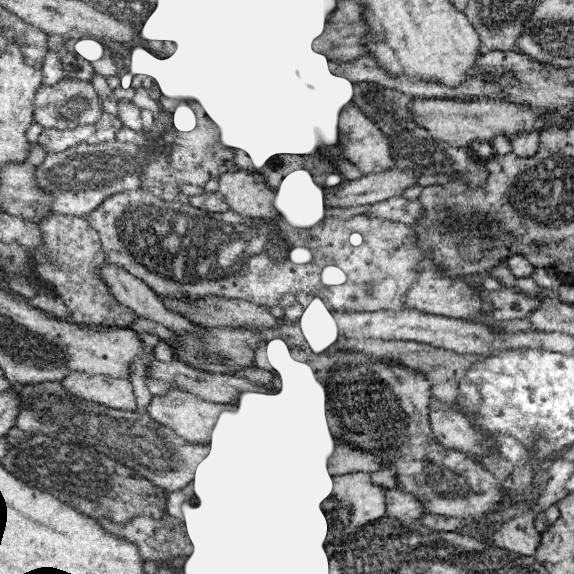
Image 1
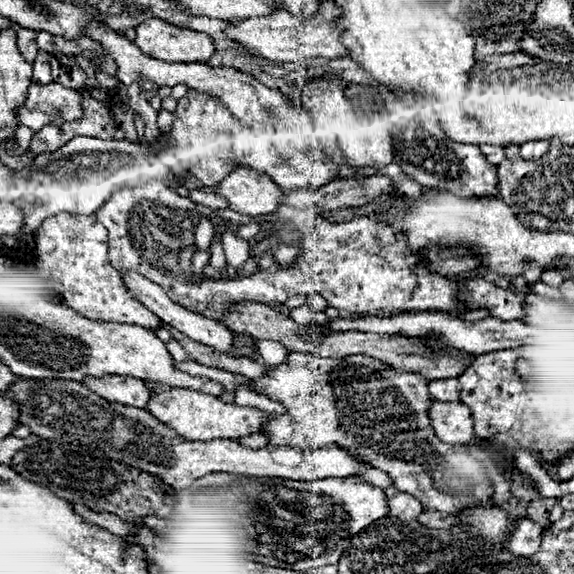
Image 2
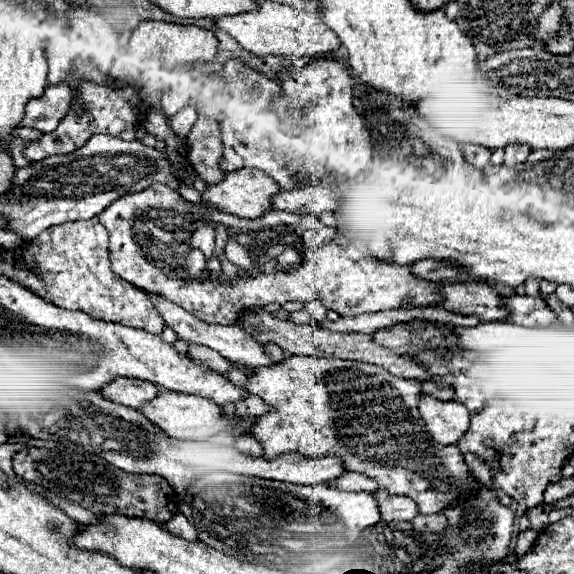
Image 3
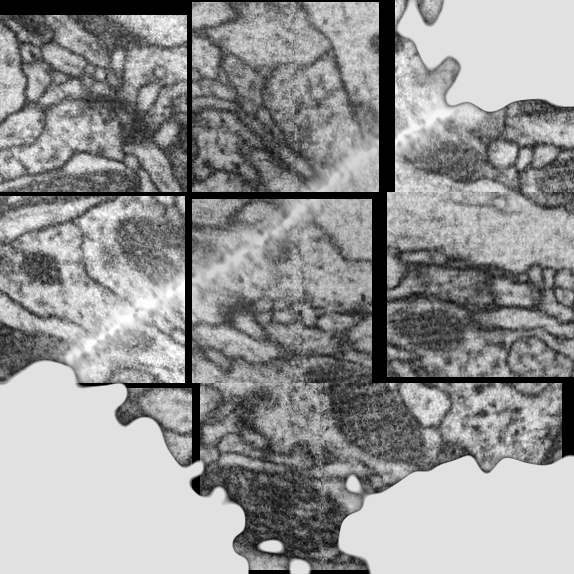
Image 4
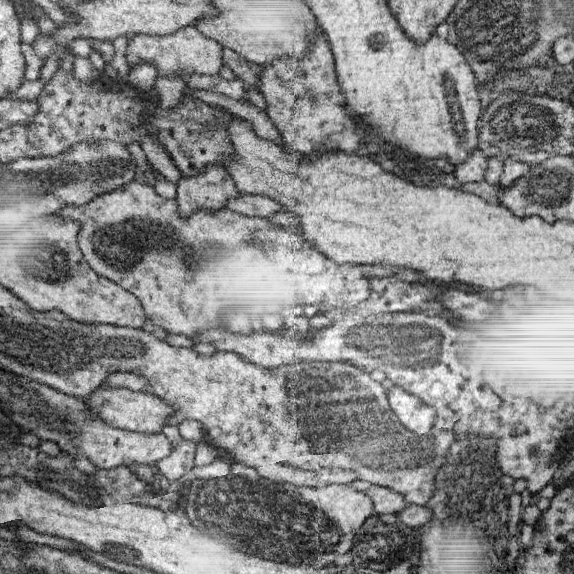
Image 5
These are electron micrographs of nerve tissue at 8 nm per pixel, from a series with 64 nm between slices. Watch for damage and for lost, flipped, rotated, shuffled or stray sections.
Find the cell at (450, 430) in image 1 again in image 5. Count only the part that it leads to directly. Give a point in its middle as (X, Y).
(412, 413)

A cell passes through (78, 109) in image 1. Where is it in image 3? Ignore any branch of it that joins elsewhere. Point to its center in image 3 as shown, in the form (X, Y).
(44, 114)

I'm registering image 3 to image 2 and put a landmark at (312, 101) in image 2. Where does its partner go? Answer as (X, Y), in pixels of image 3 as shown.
(311, 97)

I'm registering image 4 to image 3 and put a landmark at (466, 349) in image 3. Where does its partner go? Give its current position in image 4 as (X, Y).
(470, 333)

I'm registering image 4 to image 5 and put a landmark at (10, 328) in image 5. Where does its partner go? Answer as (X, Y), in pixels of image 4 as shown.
(8, 335)

